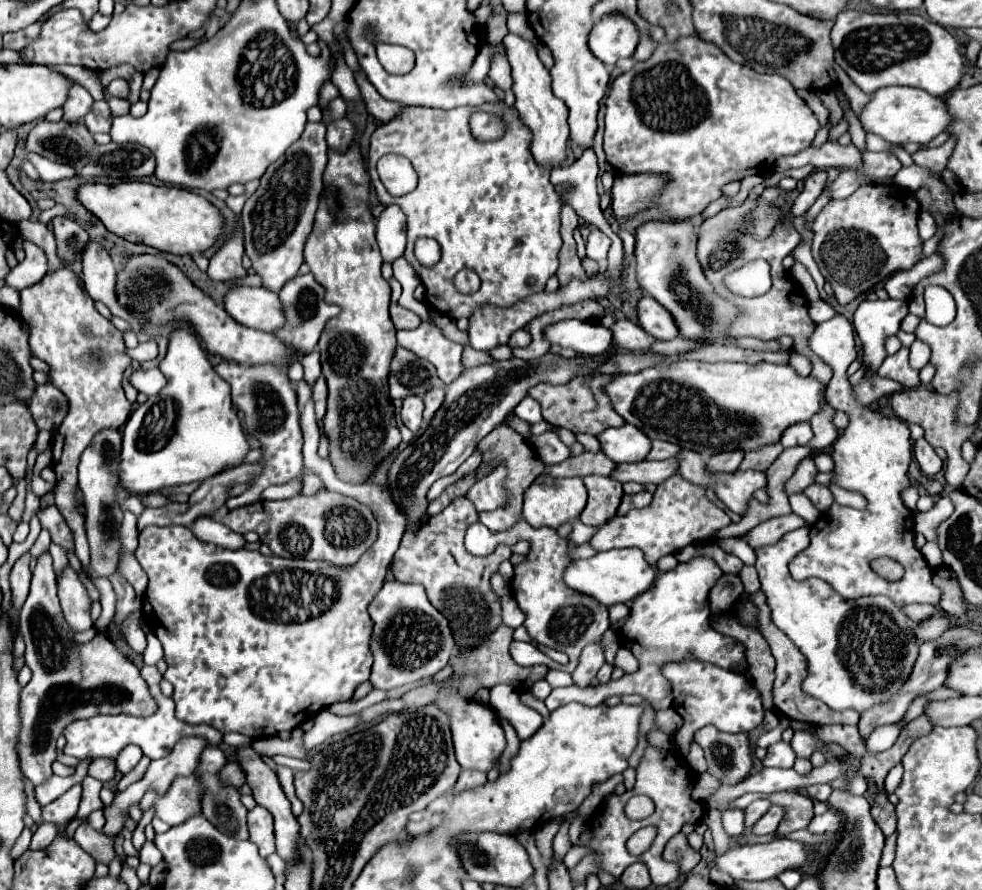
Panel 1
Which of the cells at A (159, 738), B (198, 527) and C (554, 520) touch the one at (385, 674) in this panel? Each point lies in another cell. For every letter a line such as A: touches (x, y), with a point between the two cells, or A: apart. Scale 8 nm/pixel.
A: apart
B: apart
C: apart

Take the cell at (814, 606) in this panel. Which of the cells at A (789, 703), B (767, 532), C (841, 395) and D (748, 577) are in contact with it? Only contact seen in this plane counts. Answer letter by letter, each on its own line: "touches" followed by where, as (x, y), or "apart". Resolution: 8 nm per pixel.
A: touches (805, 660)
B: touches (781, 537)
C: touches (830, 584)
D: touches (758, 577)

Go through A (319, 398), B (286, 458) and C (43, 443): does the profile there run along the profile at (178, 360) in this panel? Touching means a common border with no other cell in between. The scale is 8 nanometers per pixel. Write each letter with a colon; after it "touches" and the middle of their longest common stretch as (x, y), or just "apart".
A: apart
B: touches (226, 381)
C: apart

